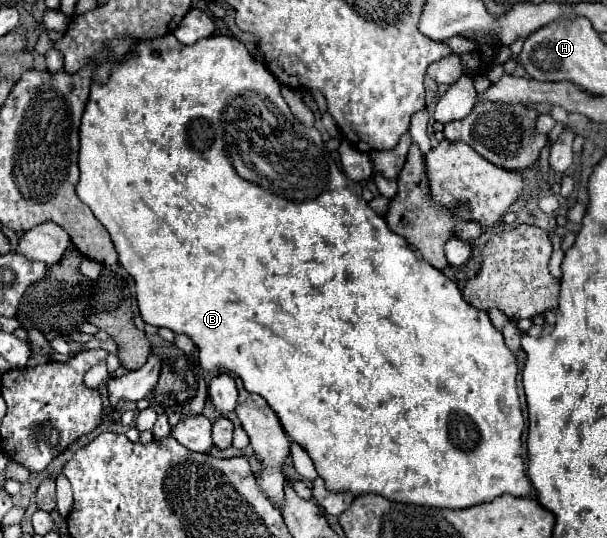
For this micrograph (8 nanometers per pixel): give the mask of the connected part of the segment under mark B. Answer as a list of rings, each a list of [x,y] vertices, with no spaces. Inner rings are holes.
[[[172,33],[154,43],[138,43],[114,71],[106,85],[94,83],[80,123],[80,181],[78,197],[92,209],[96,219],[108,229],[118,253],[118,263],[136,281],[140,317],[154,327],[168,327],[186,333],[198,347],[200,365],[206,371],[222,367],[244,381],[246,391],[266,399],[278,415],[290,441],[298,443],[314,461],[318,475],[330,491],[350,491],[352,495],[382,493],[386,499],[464,509],[492,501],[504,493],[524,497],[532,491],[524,475],[522,431],[524,417],[516,389],[516,357],[506,347],[504,337],[492,327],[488,313],[468,305],[442,271],[432,267],[402,235],[388,229],[386,221],[362,199],[362,185],[352,183],[324,147],[316,127],[302,125],[280,93],[280,83],[258,63],[244,43],[228,35],[212,35],[194,45],[180,43]]]

